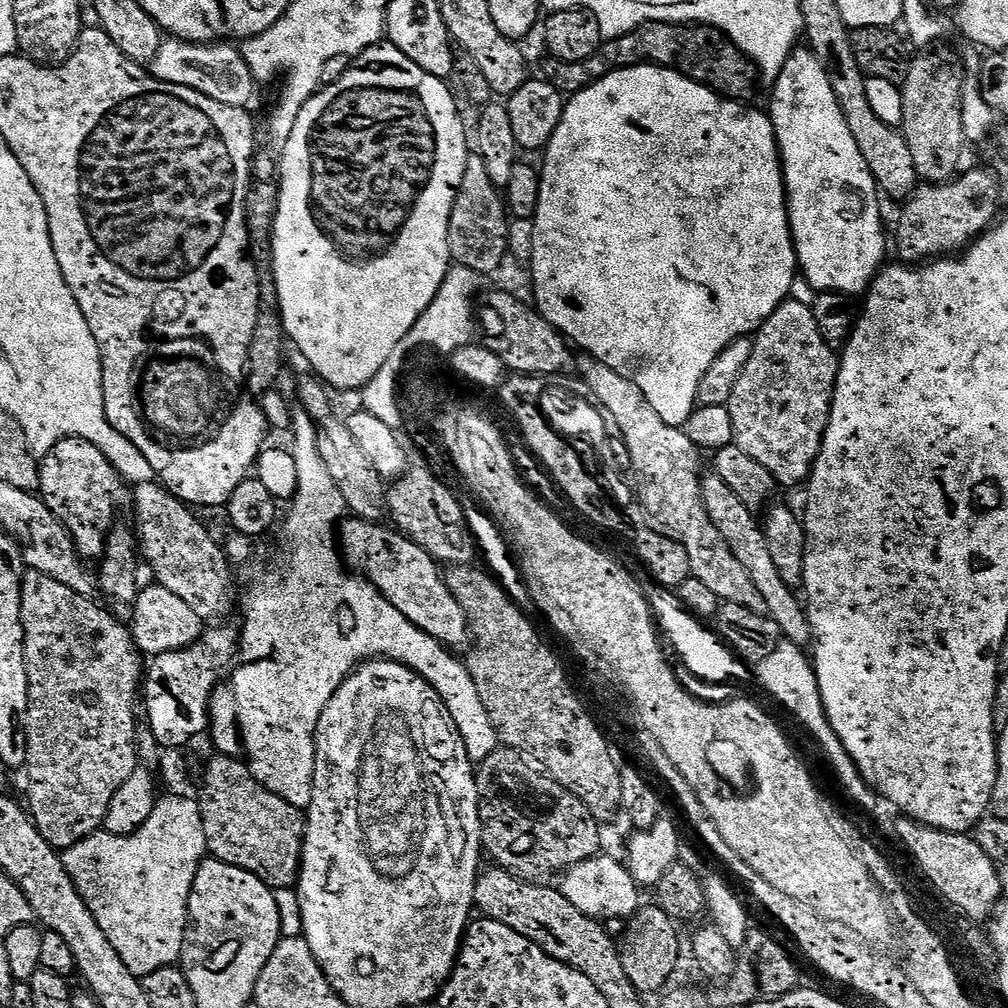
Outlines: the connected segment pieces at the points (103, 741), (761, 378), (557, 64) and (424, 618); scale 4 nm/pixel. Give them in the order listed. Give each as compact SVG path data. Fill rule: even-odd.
M31 570L24 573L24 581L21 584L21 618L25 628L26 674L29 675L28 761L26 765L29 784L26 804L30 809L32 821L35 822L42 838L46 838L48 845L57 850L73 848L87 836L92 836L104 828L104 819L108 816L114 794L118 794L122 782L126 782L126 778L130 778L130 774L134 774L134 770L138 766L136 708L138 712L138 697L142 692L146 664L145 661L140 661L142 653L136 646L136 639L132 637L129 625L127 623L119 624L106 609L99 608L95 604L96 602L95 599L70 590L70 586L66 586L46 574Z
M791 299L783 300L778 306L778 310L774 310L774 314L770 314L770 318L766 318L764 325L754 334L750 362L746 362L746 370L742 370L742 374L738 374L738 380L734 384L733 393L727 404L727 410L730 414L730 422L734 426L734 443L742 450L742 454L750 454L750 458L754 458L754 462L766 466L766 470L770 470L770 474L776 479L777 485L784 487L785 484L788 488L794 487L795 484L803 485L808 477L812 475L812 468L815 466L822 450L826 426L830 422L832 399L834 398L839 369L840 356L822 338L822 334L818 330L818 322L814 318L811 307L802 305L801 302Z
M657 20L641 24L640 27L628 32L625 36L605 40L594 55L582 62L566 62L565 60L548 58L548 61L544 64L542 76L549 84L554 85L561 94L575 94L590 87L595 80L608 76L617 68L630 68L634 64L646 63L657 64L659 68L675 68L683 76L689 76L691 80L697 80L699 84L705 84L719 96L741 102L749 99L747 96L755 90L756 80L758 81L756 63L745 52L738 50L736 43L725 32L720 32L708 24L671 24L670 22L658 22Z
M345 519L338 528L343 559L349 565L352 563L357 568L353 569L362 574L363 579L370 581L384 595L386 602L390 602L390 606L402 610L402 614L406 614L406 618L410 618L418 630L430 634L449 649L460 650L456 648L464 643L467 645L470 640L468 619L462 606L458 606L458 598L454 598L446 586L441 565L430 553L422 550L422 546L409 540L395 527L384 526L371 520Z

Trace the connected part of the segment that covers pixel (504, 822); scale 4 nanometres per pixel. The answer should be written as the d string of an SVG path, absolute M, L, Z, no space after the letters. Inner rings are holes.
M499 747L483 760L476 770L476 789L479 791L481 847L487 855L490 854L497 867L520 880L549 883L556 874L561 875L574 865L601 855L600 824L591 810L512 748Z

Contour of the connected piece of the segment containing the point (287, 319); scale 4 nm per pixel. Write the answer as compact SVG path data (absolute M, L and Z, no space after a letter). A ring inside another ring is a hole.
M381 42L368 48L361 56L355 57L354 63L338 78L338 82L321 87L316 95L302 106L298 122L294 122L294 134L290 142L278 156L278 187L280 201L276 219L272 226L273 272L277 284L277 302L280 304L281 322L284 335L296 343L296 348L308 359L313 373L319 376L329 389L341 388L344 392L363 390L378 370L385 365L394 348L410 332L418 318L434 302L443 280L450 267L448 255L448 227L452 203L458 186L462 186L462 174L470 155L470 140L464 137L464 124L460 121L460 112L456 109L457 97L452 97L453 89L445 81L426 74L422 66L410 62L402 50L390 42Z

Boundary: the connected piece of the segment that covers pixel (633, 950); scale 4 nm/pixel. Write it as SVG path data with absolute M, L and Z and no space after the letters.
M655 904L641 905L635 915L629 917L625 923L622 938L619 937L619 957L622 961L622 970L626 978L633 983L641 995L663 991L670 983L680 960L680 936L677 923L669 918L664 910Z

